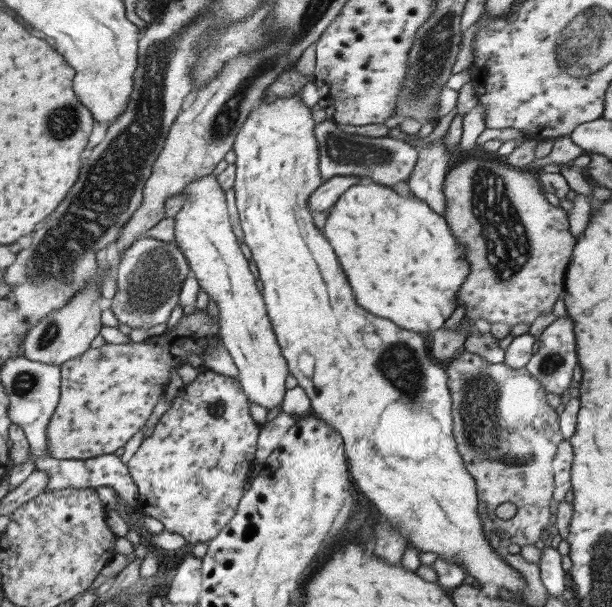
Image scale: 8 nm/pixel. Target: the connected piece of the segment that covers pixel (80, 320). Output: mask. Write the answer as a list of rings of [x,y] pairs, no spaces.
[[[98,268],[98,275],[90,279],[80,291],[59,310],[53,310],[51,314],[43,317],[41,321],[28,330],[22,341],[20,354],[33,362],[50,363],[61,366],[66,361],[78,358],[85,353],[91,342],[100,334],[101,328],[101,295],[102,270]]]

